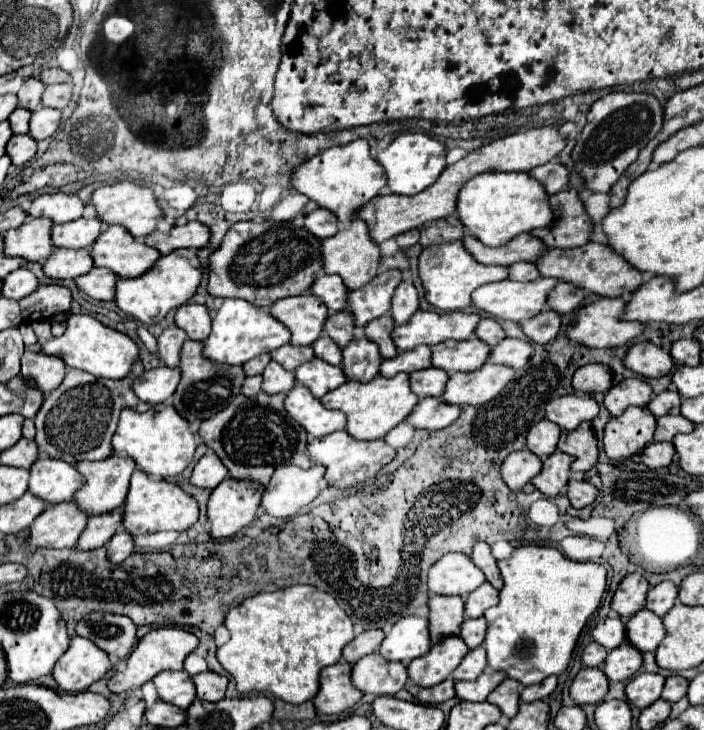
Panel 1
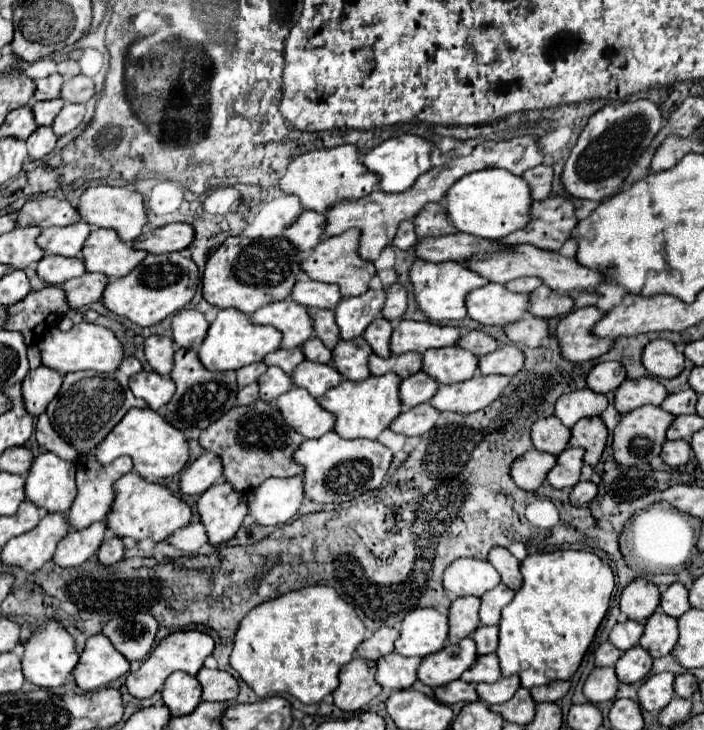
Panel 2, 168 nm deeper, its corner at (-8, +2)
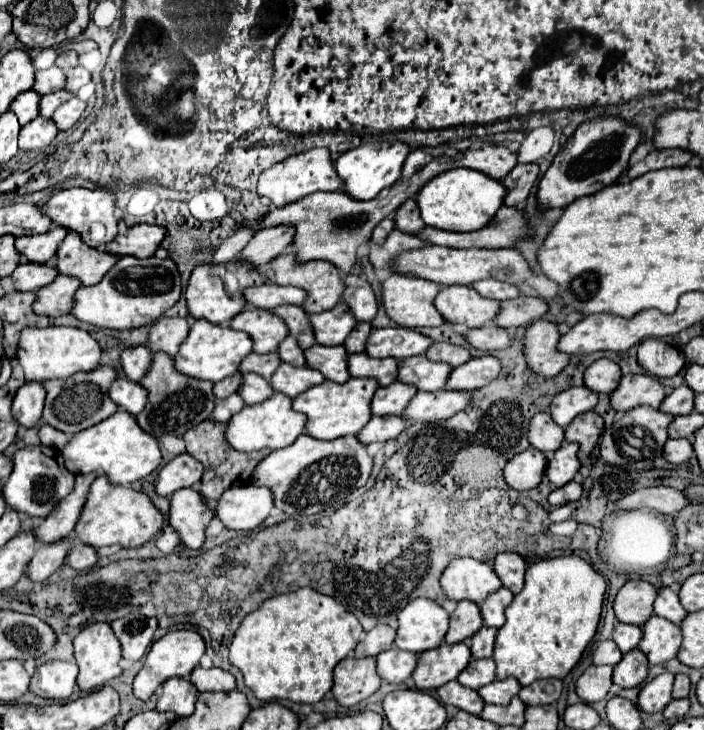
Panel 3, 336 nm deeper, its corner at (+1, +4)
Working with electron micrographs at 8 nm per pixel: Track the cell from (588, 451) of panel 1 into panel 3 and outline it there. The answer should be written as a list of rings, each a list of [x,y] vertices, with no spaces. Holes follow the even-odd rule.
[[[584,412],[584,414],[576,416],[572,420],[572,424],[566,428],[566,440],[576,442],[580,446],[578,458],[584,460],[592,454],[602,430],[604,430],[602,416],[596,412]]]

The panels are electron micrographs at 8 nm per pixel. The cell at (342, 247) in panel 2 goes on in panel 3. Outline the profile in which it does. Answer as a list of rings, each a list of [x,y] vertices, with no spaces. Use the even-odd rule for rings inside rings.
[[[292,252],[280,254],[276,260],[270,262],[270,268],[260,272],[260,276],[266,282],[274,282],[280,286],[298,286],[302,290],[306,290],[306,300],[302,304],[306,314],[316,314],[322,310],[330,310],[332,306],[336,306],[340,302],[340,294],[344,290],[344,282],[340,272],[336,270],[336,266],[332,266],[330,262],[322,262],[322,260],[312,260],[312,262],[304,262],[304,264],[296,264],[292,258]],[[276,274],[276,278],[274,278]]]

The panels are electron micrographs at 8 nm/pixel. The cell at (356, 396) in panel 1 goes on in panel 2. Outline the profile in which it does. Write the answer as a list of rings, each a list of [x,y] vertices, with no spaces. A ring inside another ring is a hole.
[[[383,374],[383,376],[369,376],[363,382],[351,382],[343,380],[339,386],[331,388],[323,398],[319,398],[319,404],[335,412],[337,424],[335,430],[343,438],[377,438],[389,424],[401,414],[401,398],[399,398],[399,384],[401,378],[397,374]]]

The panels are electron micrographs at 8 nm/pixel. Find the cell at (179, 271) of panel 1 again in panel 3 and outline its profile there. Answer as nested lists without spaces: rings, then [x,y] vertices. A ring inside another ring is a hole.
[[[120,256],[116,266],[112,266],[98,284],[78,288],[70,314],[98,328],[132,330],[158,320],[168,308],[178,302],[180,292],[180,272],[170,258],[160,260],[156,256],[150,256],[140,260],[132,256]]]

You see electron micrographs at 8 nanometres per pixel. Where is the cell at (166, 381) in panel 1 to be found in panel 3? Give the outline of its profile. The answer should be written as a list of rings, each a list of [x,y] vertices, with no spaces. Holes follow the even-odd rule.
[[[118,378],[108,388],[108,396],[114,400],[116,406],[124,408],[128,414],[136,416],[140,410],[144,410],[144,390],[140,390],[140,384],[128,382],[126,378]]]

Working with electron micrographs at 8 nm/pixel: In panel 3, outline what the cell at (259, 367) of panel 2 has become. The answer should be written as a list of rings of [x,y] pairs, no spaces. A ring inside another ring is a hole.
[[[236,372],[236,378],[224,378],[224,380],[216,382],[216,384],[214,384],[214,388],[212,388],[214,398],[222,400],[222,398],[232,396],[232,394],[240,388],[240,376],[242,376],[242,374],[240,374],[240,372]]]

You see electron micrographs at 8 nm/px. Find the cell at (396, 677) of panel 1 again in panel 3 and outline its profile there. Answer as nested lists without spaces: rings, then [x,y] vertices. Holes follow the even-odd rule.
[[[390,648],[386,652],[380,652],[376,656],[376,660],[378,660],[380,678],[386,682],[392,682],[392,684],[400,684],[406,678],[410,678],[410,674],[414,672],[414,668],[418,664],[416,654],[408,654],[398,648]]]

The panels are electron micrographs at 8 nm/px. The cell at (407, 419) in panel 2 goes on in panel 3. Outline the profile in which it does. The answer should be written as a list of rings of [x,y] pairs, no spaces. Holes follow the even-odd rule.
[[[396,416],[396,418],[372,418],[358,434],[358,442],[368,446],[372,442],[386,442],[386,440],[392,440],[396,438],[402,430],[404,430],[404,418],[402,416]]]

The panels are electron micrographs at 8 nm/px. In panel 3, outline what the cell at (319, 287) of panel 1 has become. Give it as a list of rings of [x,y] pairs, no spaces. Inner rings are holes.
[[[264,284],[264,286],[246,288],[244,290],[244,300],[246,300],[248,306],[256,306],[260,310],[268,310],[272,306],[282,306],[282,304],[292,304],[292,302],[302,304],[304,290],[298,290],[296,286]]]

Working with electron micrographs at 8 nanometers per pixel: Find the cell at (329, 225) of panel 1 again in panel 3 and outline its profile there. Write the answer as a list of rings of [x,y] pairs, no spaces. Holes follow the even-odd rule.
[[[280,226],[280,230],[260,230],[260,234],[254,234],[254,238],[248,242],[238,258],[258,268],[268,264],[290,246],[292,230],[284,230],[284,226]]]

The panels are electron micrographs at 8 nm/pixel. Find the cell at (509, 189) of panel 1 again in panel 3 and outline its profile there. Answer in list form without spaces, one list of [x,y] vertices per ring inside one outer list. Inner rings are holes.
[[[452,168],[438,176],[434,176],[422,190],[416,194],[416,204],[420,208],[420,216],[424,224],[450,230],[450,232],[472,232],[480,230],[480,226],[486,226],[492,220],[492,214],[502,206],[506,188],[486,174],[480,174],[478,170],[470,168]]]

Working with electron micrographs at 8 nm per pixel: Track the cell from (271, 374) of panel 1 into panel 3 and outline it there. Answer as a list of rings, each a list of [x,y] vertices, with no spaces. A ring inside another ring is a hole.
[[[242,374],[240,390],[242,390],[240,396],[242,396],[242,400],[244,400],[246,406],[264,402],[264,400],[268,400],[274,394],[274,390],[268,384],[268,380],[258,378],[258,374]]]

